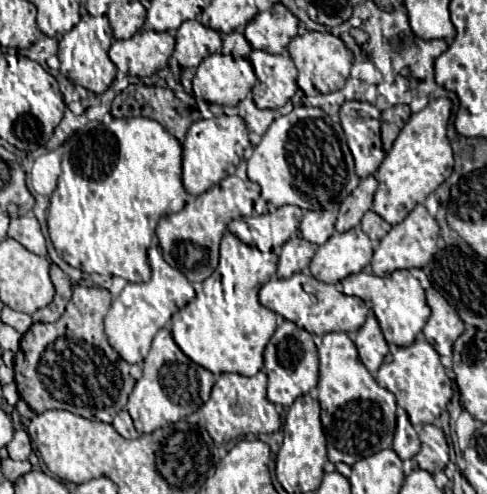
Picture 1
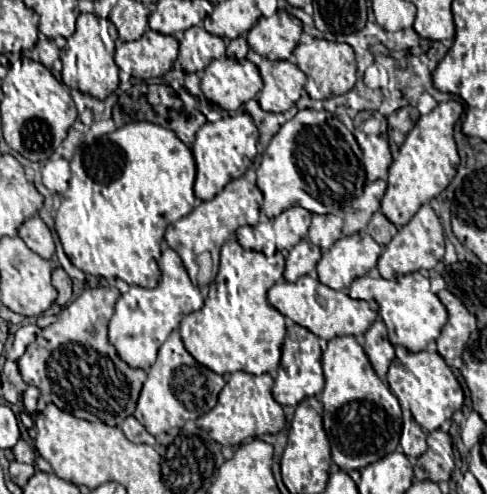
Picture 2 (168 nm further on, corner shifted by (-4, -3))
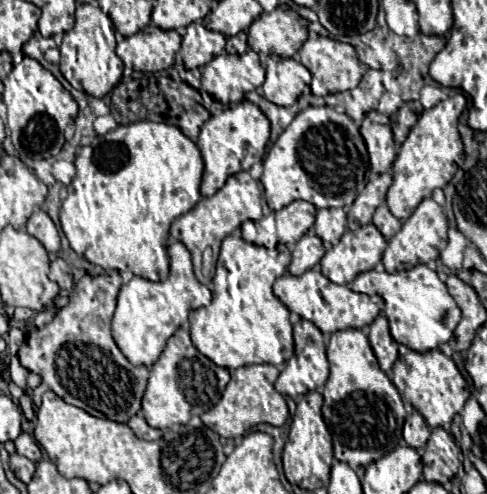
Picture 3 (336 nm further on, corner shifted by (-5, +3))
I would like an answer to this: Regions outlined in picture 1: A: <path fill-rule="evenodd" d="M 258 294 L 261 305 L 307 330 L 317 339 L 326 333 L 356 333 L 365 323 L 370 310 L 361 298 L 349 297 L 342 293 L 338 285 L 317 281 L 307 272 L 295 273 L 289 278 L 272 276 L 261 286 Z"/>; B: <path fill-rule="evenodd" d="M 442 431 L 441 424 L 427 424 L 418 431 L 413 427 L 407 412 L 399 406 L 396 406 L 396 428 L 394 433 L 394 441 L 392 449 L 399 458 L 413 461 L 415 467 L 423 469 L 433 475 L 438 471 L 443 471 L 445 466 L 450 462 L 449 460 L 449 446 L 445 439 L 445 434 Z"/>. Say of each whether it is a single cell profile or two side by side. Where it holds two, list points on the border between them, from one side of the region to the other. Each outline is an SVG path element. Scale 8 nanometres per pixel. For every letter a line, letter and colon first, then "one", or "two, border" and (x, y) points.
A: one
B: two, border (419, 431), (417, 435), (421, 446), (414, 455), (413, 460)

